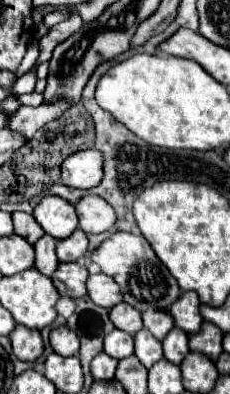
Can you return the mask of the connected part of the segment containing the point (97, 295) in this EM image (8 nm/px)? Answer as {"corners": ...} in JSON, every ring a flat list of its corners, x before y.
{"corners":[[92,274,88,278,88,296,94,300,94,304,102,308,114,308,116,304,122,302,122,292,120,286,116,284,114,278,106,274]]}

